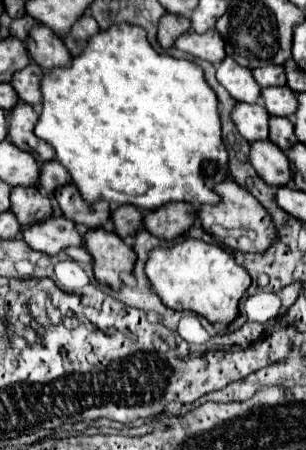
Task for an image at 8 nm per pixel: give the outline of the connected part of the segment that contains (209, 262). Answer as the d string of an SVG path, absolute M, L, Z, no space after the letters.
M193 238L181 240L171 248L155 248L149 254L145 272L147 272L149 280L151 280L157 296L161 298L161 302L165 306L169 306L173 310L195 312L195 314L207 318L211 324L223 324L223 326L229 326L237 318L239 300L247 292L247 288L251 286L251 276L247 274L247 270L243 266L239 266L235 262L235 258L229 252L225 252L217 244L207 244L203 240L193 240Z

